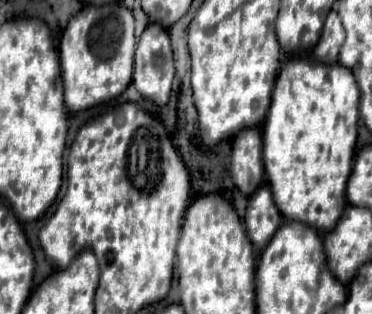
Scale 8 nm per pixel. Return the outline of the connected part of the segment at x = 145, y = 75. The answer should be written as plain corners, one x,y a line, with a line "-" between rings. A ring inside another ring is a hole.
150,22
142,32
136,46
136,64
134,64
134,86
152,102
164,106
170,98
170,88
174,80
172,48
168,32

